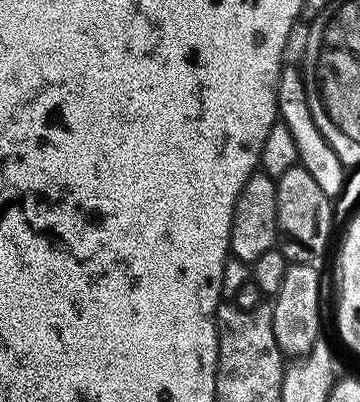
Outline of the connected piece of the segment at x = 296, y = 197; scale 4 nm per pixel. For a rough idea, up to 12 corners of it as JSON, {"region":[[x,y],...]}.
{"region":[[300,164],[277,181],[285,259],[317,264],[329,248],[331,198]]}

